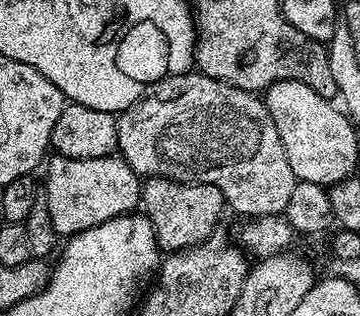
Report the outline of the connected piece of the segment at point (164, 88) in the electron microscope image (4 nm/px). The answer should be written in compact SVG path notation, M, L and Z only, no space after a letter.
M201 73L167 75L125 113L119 114L117 120L118 151L138 176L174 179L187 185L216 185L226 199L226 207L238 215L246 215L242 217L285 212L296 180L292 165L288 165L284 141L280 141L280 133L276 133L276 121L272 121L265 102L257 94Z

